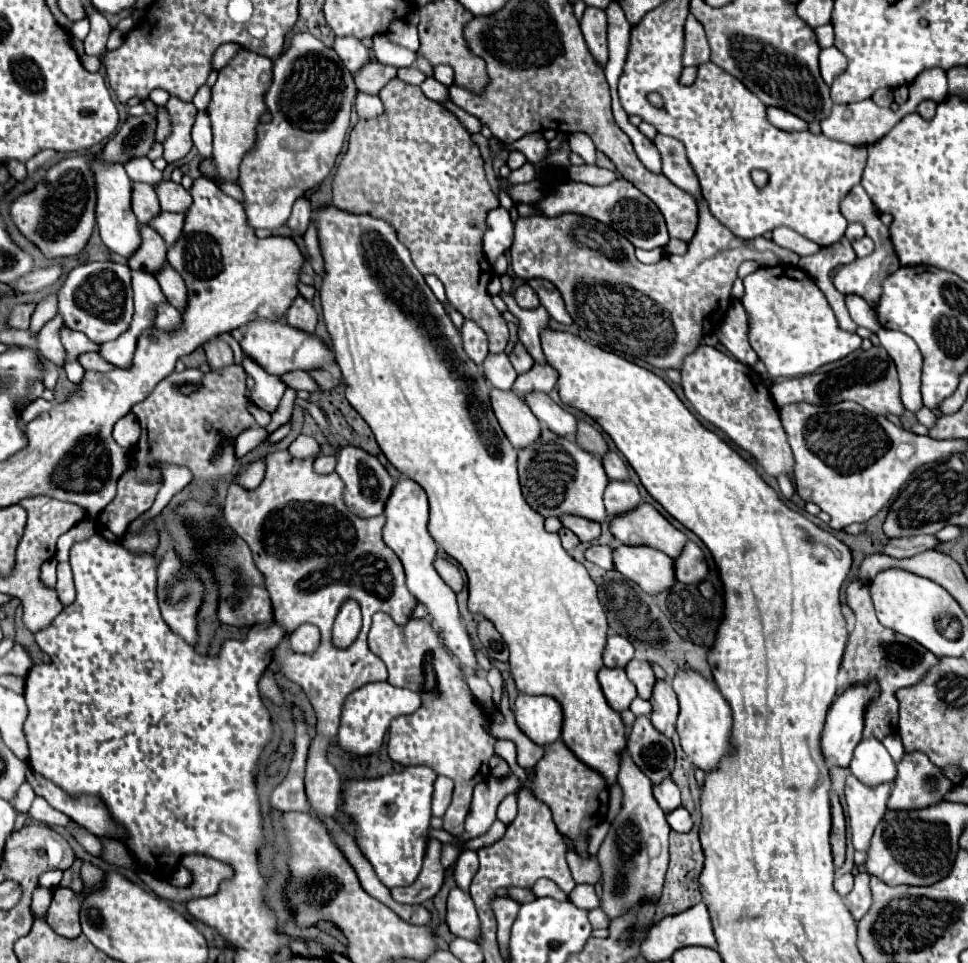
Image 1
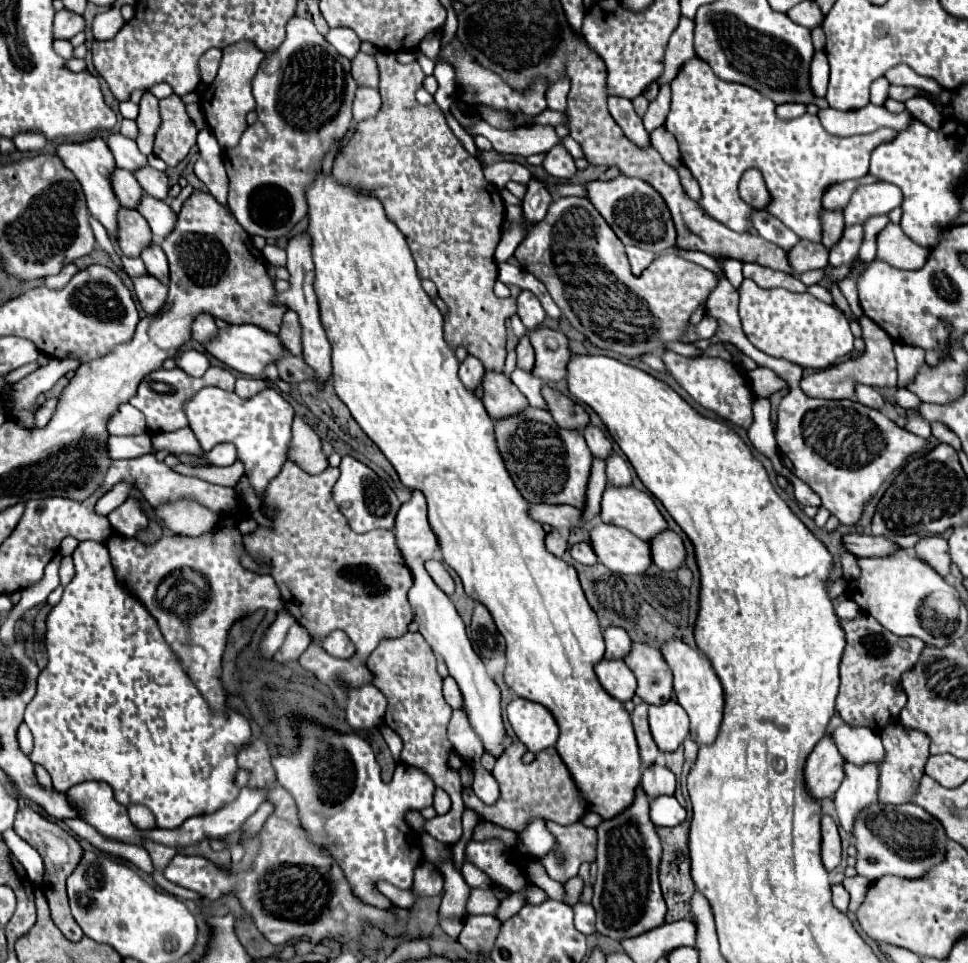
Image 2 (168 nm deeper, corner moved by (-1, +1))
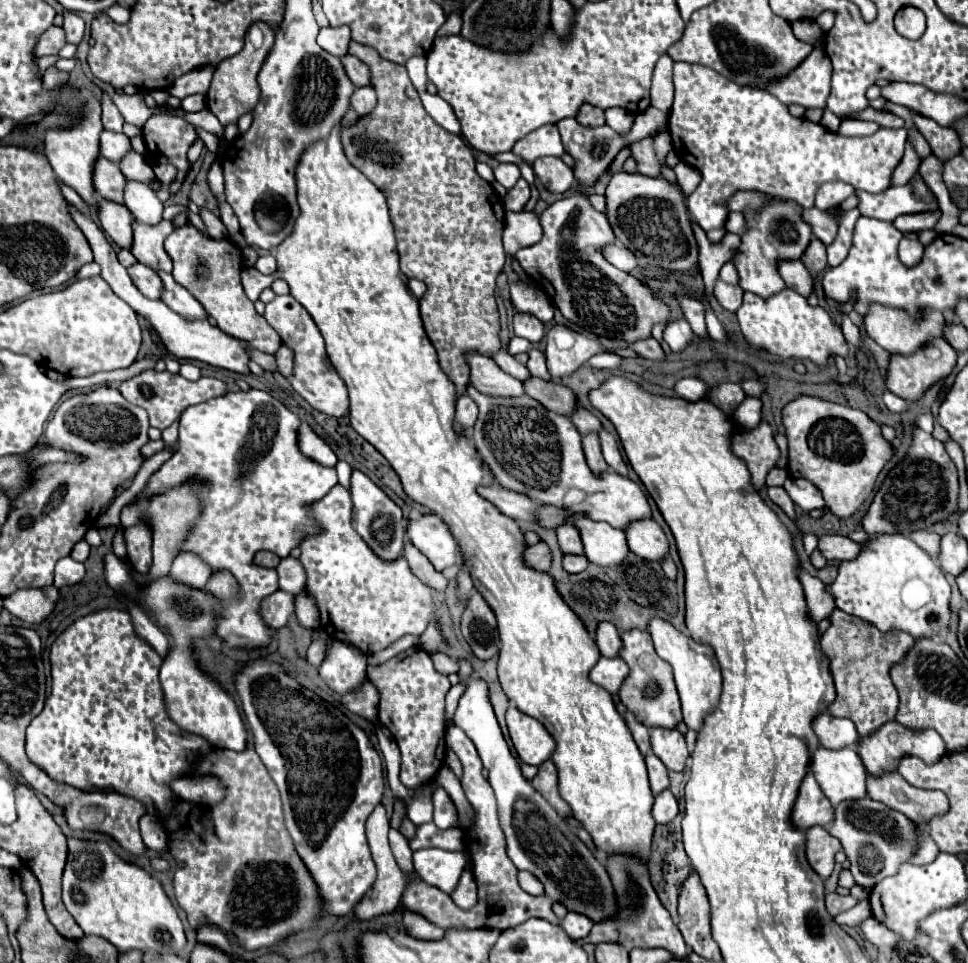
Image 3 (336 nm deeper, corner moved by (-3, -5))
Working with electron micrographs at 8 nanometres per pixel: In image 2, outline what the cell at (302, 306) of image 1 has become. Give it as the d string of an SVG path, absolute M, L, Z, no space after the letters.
M285 312L279 340L289 354L301 354L301 334L299 334L299 320L295 312Z

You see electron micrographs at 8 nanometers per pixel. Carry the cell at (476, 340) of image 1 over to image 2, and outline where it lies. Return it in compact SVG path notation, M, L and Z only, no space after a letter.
M467 356L465 362L459 368L459 378L467 386L469 392L475 392L477 386L479 386L479 382L483 380L483 364L477 358Z

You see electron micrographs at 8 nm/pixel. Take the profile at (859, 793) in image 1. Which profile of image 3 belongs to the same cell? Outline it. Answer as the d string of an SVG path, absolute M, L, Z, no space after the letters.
M853 748L815 750L811 770L833 806L867 796L867 770Z

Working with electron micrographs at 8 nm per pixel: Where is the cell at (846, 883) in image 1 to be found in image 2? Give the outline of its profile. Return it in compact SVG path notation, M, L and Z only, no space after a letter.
M835 884L831 888L831 892L833 892L833 906L837 910L841 910L841 912L847 912L847 906L849 906L849 894L847 894L847 890L841 884Z

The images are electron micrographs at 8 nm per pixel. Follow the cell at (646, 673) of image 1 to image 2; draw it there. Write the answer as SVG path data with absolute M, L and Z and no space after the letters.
M633 642L631 652L625 656L627 666L637 678L635 694L645 704L661 706L673 698L673 678L667 662L653 646Z

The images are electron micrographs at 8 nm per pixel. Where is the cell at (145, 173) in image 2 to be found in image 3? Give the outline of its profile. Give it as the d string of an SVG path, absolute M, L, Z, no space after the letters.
M131 152L131 154L127 154L123 160L121 160L121 164L119 164L119 168L121 168L121 172L123 172L123 176L127 178L127 180L137 180L137 182L143 182L143 184L149 184L149 186L153 186L155 184L155 174L153 174L153 170L151 170L151 166L145 162L145 158L141 156L141 154L137 154L137 152Z

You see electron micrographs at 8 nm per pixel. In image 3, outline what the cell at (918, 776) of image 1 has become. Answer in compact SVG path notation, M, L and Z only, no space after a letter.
M893 720L893 722L883 724L871 736L861 738L861 744L857 746L857 752L859 752L859 756L861 756L869 774L883 776L883 774L889 774L889 772L897 772L897 764L905 754L907 756L917 756L925 764L935 764L941 756L945 756L945 742L933 730L909 730L909 728L905 728L905 726L901 726L899 722Z

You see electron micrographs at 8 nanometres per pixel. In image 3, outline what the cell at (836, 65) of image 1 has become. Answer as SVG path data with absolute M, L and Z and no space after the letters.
M821 48L801 62L799 68L791 72L785 80L777 80L759 86L777 96L783 104L799 104L803 108L827 108L827 98L831 92L831 60Z

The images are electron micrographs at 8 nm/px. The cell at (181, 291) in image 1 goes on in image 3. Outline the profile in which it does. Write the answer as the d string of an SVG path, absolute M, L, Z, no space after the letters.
M163 220L159 226L147 226L147 224L133 224L133 246L131 254L145 264L147 268L153 268L155 272L171 272L171 260L169 254L163 248L165 238L175 230L171 220Z

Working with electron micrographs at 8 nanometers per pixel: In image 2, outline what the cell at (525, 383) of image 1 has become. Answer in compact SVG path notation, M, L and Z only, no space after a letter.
M539 328L527 333L535 348L535 370L533 374L547 380L557 382L567 376L567 364L571 360L569 340L563 332L551 328Z

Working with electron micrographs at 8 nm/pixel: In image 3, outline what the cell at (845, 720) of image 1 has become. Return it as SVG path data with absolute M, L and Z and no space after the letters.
M807 772L805 780L801 782L791 818L793 818L793 824L797 824L797 828L803 828L803 830L815 824L825 826L827 822L833 820L833 806L829 804L829 800L825 800L817 780L813 780L813 772Z

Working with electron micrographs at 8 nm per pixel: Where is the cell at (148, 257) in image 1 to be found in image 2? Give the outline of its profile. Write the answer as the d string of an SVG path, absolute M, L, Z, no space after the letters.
M119 208L117 212L117 242L125 256L139 256L141 250L151 244L151 230L147 220L131 208Z

